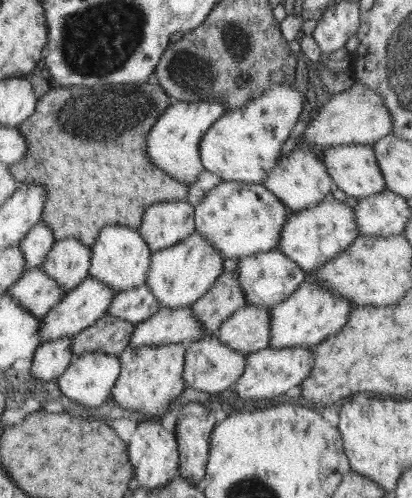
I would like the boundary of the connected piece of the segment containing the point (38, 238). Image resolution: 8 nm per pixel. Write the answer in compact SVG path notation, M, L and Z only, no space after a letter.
M44 220L38 221L38 224L19 242L22 256L26 258L26 269L40 267L54 242L52 228L46 226Z

